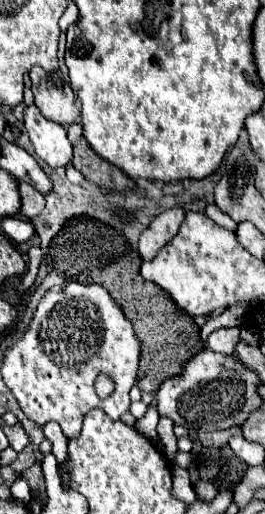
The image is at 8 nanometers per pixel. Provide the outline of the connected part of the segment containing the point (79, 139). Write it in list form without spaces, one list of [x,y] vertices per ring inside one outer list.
[[[73,123],[67,129],[69,141],[73,145],[73,167],[83,173],[83,177],[99,187],[111,191],[127,191],[135,189],[135,181],[127,177],[119,167],[111,165],[109,161],[101,159],[85,141],[81,123]]]

